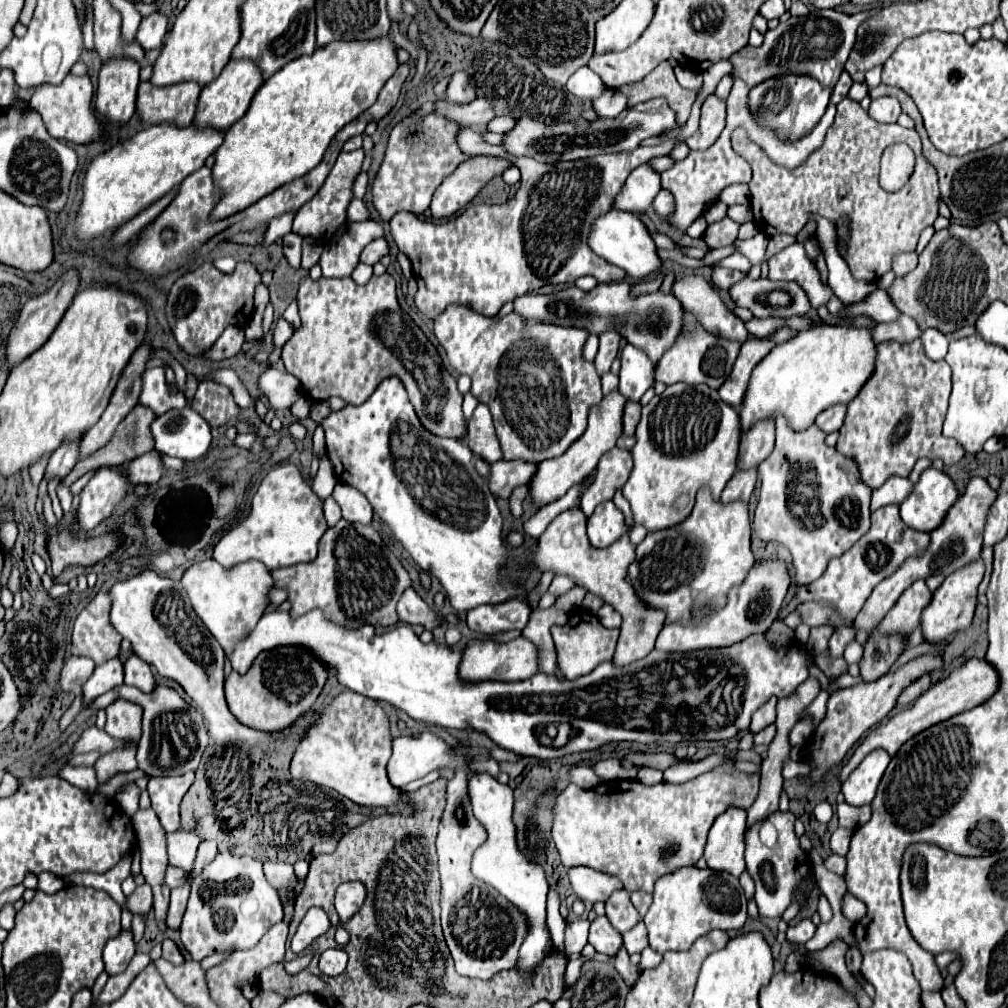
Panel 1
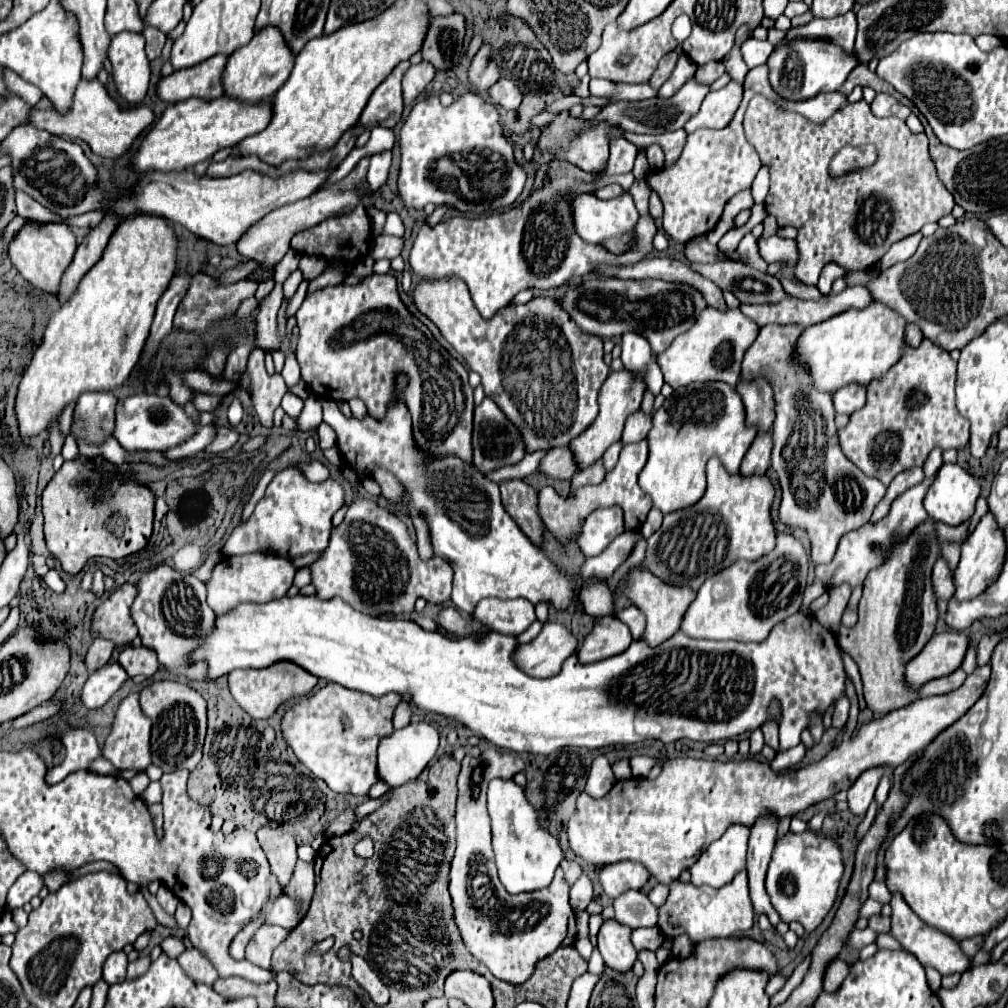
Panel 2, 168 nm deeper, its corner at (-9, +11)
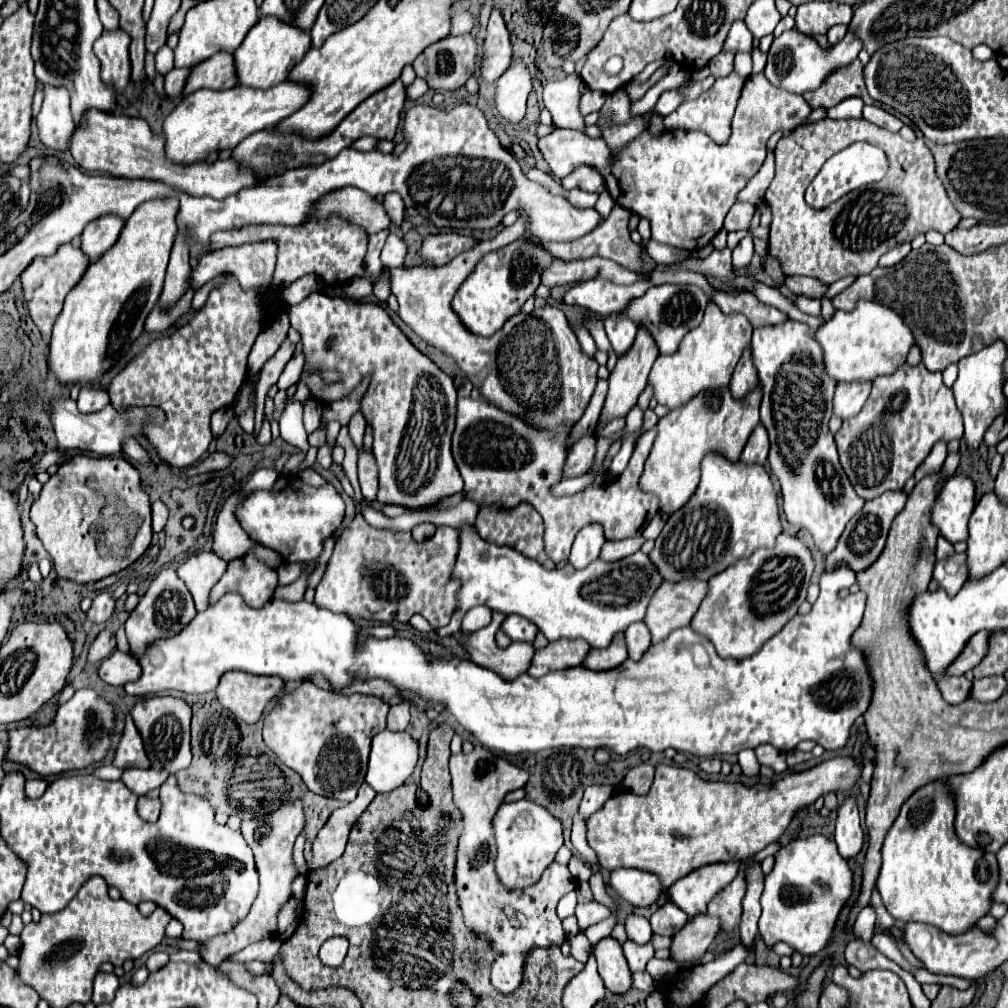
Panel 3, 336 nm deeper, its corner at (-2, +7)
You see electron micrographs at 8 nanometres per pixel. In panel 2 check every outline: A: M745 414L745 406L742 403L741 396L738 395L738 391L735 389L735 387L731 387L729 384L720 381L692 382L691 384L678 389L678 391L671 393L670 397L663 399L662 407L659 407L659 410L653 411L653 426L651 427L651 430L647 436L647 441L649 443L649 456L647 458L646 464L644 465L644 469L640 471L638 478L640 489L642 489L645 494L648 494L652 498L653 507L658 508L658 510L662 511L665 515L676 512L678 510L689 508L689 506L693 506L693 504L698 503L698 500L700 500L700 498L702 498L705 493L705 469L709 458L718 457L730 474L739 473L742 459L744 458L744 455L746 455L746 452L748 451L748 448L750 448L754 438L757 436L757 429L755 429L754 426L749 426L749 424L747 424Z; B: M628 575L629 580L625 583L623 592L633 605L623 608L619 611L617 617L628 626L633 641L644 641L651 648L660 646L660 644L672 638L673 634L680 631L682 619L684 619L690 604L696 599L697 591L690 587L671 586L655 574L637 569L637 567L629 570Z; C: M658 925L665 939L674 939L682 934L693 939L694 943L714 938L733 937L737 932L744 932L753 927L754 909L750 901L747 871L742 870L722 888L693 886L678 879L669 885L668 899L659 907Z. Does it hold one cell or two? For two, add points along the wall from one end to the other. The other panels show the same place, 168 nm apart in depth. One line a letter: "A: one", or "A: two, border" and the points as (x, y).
A: one
B: two, border (633, 605), (645, 617), (645, 627), (641, 639)
C: one

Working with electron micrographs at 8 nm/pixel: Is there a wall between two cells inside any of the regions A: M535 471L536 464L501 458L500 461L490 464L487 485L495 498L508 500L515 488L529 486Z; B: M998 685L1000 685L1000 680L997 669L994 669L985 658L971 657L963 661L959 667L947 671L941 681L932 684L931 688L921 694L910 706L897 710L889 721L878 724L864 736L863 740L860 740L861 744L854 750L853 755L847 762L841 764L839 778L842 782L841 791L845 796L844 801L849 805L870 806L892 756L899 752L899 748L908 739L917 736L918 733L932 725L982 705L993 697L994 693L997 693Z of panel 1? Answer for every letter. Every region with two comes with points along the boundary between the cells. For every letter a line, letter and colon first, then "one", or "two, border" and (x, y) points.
A: one
B: two, border (891, 756), (883, 748), (873, 748), (842, 782)

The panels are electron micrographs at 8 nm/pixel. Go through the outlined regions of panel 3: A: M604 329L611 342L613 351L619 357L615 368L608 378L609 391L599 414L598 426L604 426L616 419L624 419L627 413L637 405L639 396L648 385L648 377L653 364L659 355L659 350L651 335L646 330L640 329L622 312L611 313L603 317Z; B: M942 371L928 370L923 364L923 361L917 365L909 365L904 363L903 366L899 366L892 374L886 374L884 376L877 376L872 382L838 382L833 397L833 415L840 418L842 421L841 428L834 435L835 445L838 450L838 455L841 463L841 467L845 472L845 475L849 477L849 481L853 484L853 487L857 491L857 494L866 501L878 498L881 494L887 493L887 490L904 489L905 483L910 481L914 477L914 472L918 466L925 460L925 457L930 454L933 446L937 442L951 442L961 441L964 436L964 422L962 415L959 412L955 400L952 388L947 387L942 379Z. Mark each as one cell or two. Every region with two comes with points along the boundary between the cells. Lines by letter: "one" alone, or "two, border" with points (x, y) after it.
A: two, border (639, 328), (633, 344), (619, 357)
B: two, border (872, 382), (871, 389), (862, 408), (854, 416), (841, 420)

